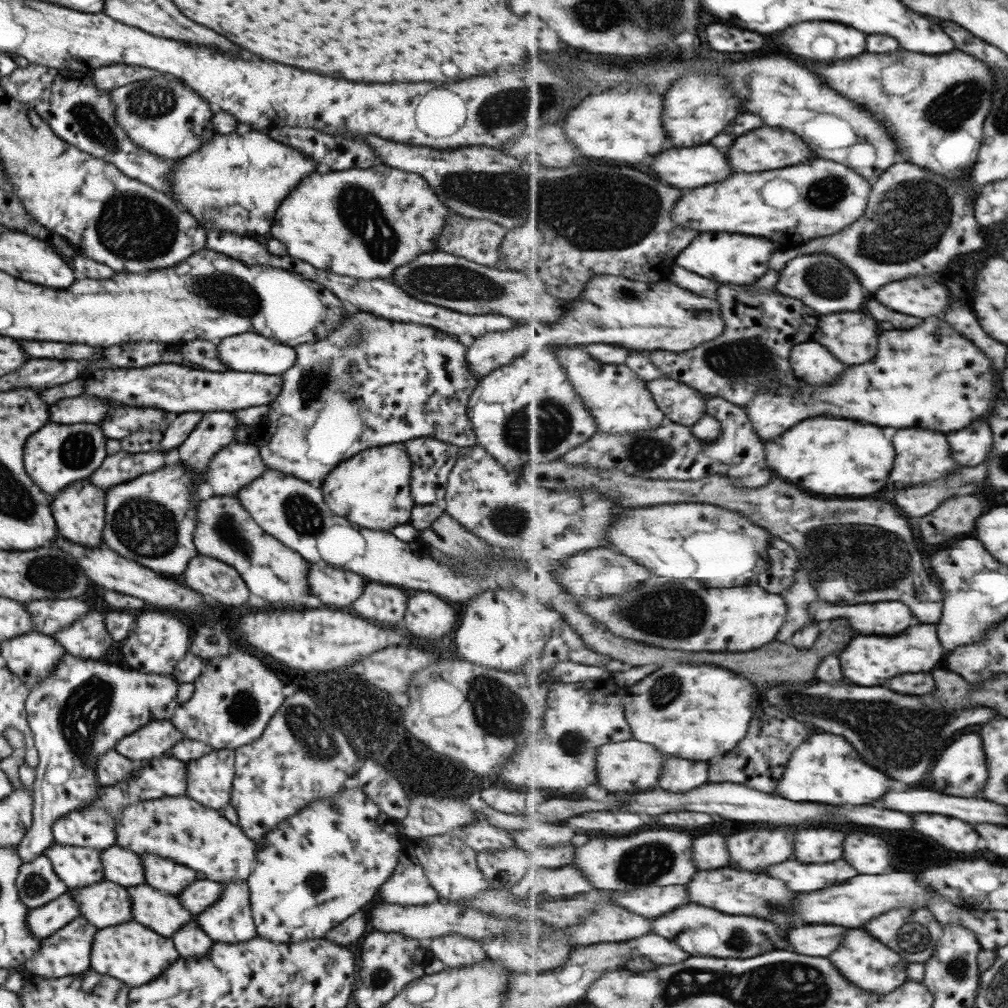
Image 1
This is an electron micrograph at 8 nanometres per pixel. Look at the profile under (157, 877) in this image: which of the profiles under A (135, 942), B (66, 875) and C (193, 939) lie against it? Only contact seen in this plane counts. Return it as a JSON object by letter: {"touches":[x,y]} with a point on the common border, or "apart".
{"A":"apart","B":"apart","C":"apart"}

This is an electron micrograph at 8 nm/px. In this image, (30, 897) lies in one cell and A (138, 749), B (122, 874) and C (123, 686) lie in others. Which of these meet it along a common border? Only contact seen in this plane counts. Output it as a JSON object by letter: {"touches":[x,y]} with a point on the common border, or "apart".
{"A":"apart","B":"apart","C":{"touches":[31,858]}}

